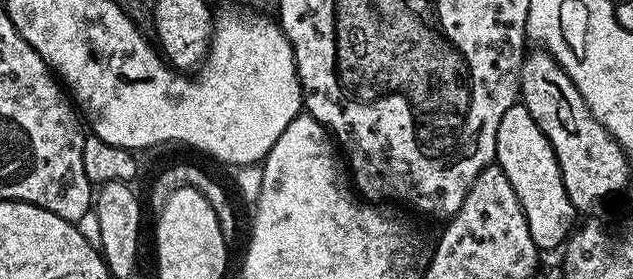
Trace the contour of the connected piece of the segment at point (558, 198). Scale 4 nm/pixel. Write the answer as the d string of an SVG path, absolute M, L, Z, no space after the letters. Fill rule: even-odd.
M516 103L504 111L504 119L500 119L500 127L496 131L496 151L494 152L496 164L508 175L508 183L512 183L512 191L516 191L516 199L520 199L520 207L528 219L528 231L532 231L532 239L537 243L539 250L546 249L561 250L565 246L572 230L575 228L574 216L576 210L572 199L564 191L564 179L560 175L560 167L556 155L552 151L552 143L536 127L536 119L528 115L528 107Z

